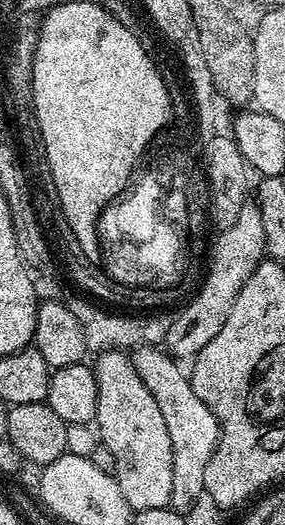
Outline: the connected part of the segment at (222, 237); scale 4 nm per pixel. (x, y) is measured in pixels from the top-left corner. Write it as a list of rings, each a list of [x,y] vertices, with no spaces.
[[[256,202],[245,203],[243,210],[239,212],[239,218],[232,225],[227,225],[227,229],[217,231],[215,237],[217,240],[214,243],[212,240],[207,251],[207,260],[212,264],[212,271],[210,271],[209,281],[205,285],[205,291],[201,293],[196,302],[193,302],[189,311],[172,316],[170,329],[167,330],[163,342],[164,350],[178,361],[192,360],[201,352],[203,345],[207,345],[207,341],[211,341],[211,337],[215,337],[215,333],[219,333],[219,329],[223,329],[223,321],[227,321],[227,313],[231,313],[231,305],[235,305],[235,297],[239,297],[239,289],[243,289],[243,285],[247,285],[247,277],[251,277],[251,273],[255,273],[261,260],[266,258],[263,217],[259,214]]]

